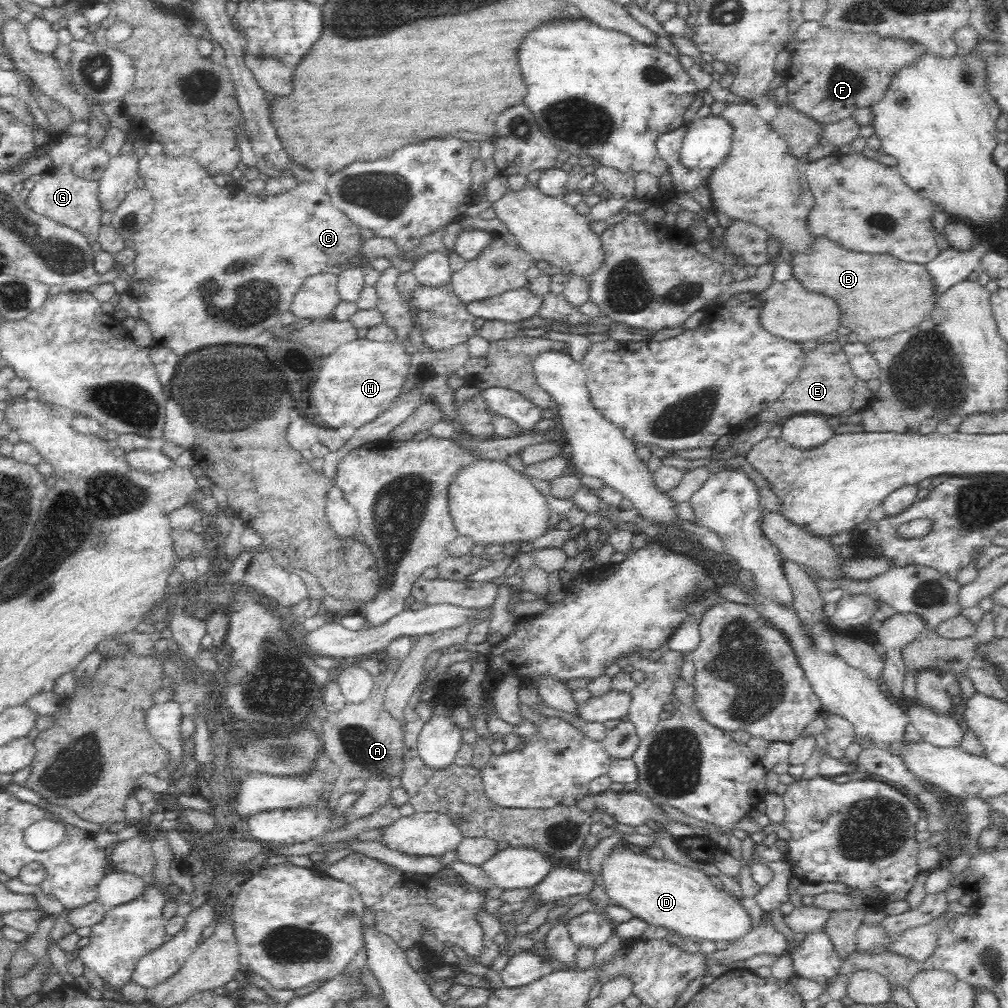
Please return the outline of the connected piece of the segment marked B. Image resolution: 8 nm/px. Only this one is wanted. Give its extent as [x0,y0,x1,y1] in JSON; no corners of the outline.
[792,238,941,344]

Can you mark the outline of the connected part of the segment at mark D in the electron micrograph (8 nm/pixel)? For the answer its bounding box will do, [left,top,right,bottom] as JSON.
[602,843,753,942]

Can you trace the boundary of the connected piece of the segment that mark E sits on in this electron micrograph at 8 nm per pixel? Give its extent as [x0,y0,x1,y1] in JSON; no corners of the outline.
[757,340,857,422]

